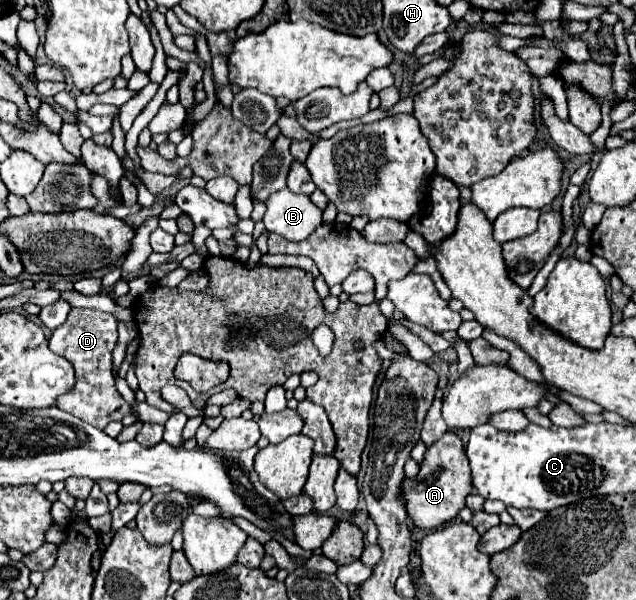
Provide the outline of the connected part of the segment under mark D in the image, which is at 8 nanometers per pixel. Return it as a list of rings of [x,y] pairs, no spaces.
[[[71,308],[67,320],[57,326],[49,338],[49,348],[59,356],[67,358],[75,366],[75,388],[61,396],[57,408],[81,418],[83,422],[105,428],[113,420],[123,420],[127,414],[137,414],[143,422],[165,424],[165,412],[149,406],[147,402],[135,402],[133,406],[123,400],[123,396],[115,390],[115,380],[111,374],[111,352],[117,342],[117,320],[111,314],[91,308]]]

